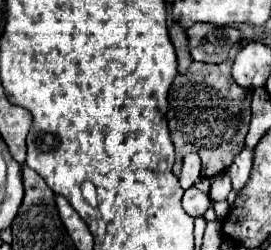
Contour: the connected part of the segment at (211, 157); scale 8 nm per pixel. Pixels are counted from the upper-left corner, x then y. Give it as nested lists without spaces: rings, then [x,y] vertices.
[[[240,44],[232,48],[232,58],[222,64],[192,62],[188,72],[184,76],[176,76],[170,86],[166,120],[176,148],[176,162],[172,168],[176,176],[182,168],[182,158],[190,152],[196,152],[202,158],[202,176],[212,178],[224,172],[232,158],[244,148],[244,136],[250,122],[252,90],[246,90],[232,80],[230,68],[238,50]]]

